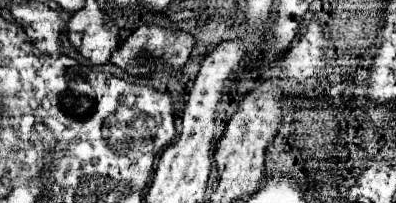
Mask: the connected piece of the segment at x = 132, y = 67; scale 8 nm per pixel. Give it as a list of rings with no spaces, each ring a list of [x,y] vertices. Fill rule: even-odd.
[[[146,25],[138,27],[116,51],[110,63],[122,67],[124,71],[132,75],[148,75],[146,67],[140,67],[136,57],[142,51],[148,51],[150,55],[162,59],[166,67],[182,67],[192,49],[196,45],[196,39],[192,33],[182,31],[182,29],[172,29],[172,27],[160,27],[160,25]]]

